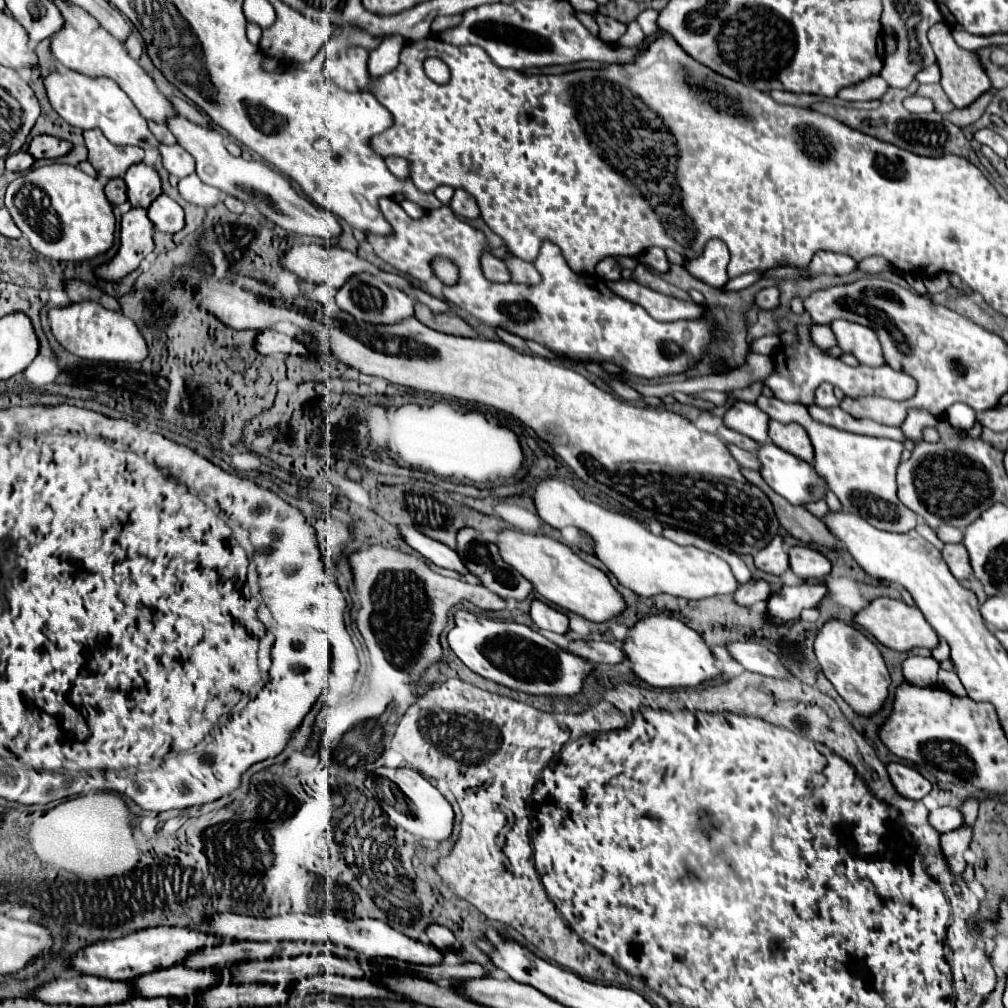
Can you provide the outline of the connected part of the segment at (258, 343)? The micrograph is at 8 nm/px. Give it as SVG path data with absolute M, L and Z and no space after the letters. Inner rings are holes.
M262 331L256 335L254 341L254 349L262 355L268 353L284 353L284 355L308 355L308 351L304 349L304 345L300 345L296 339L278 333L278 331Z

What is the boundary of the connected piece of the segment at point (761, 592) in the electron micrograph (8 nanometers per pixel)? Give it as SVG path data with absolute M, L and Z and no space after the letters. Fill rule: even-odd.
M748 581L746 585L740 585L740 589L734 593L734 601L742 607L750 607L758 601L766 601L770 597L770 585L766 581Z

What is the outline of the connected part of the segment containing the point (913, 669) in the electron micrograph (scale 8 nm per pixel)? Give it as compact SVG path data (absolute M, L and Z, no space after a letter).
M908 657L902 663L904 679L912 685L930 687L938 683L938 661L932 657Z

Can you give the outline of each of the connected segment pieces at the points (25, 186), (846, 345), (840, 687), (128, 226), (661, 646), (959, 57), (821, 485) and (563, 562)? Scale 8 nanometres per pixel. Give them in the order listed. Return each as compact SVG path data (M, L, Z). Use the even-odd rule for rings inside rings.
M52 163L38 169L30 169L28 173L16 177L6 191L6 207L22 231L22 235L30 241L30 245L50 257L50 259L62 259L62 261L82 261L90 259L94 255L100 255L102 251L110 249L114 243L114 213L112 205L108 203L104 195L104 185L96 179L86 175L82 169L66 163Z
M838 319L830 325L830 329L838 341L838 347L844 353L852 353L862 365L870 365L870 367L884 365L880 341L870 327Z
M828 619L816 635L814 653L820 661L820 667L840 697L860 715L872 715L878 711L888 697L890 675L884 665L882 653L874 641L870 641L862 631L846 625L840 619Z
M130 209L120 221L120 247L116 255L94 269L96 277L108 283L116 283L128 273L136 271L142 259L154 249L152 223L146 209Z
M652 615L638 621L628 631L622 649L632 663L634 673L652 687L698 687L722 675L722 671L716 667L716 657L706 645L704 637L680 619L668 615Z
M936 23L934 27L930 27L928 31L928 39L930 39L930 45L936 53L936 59L938 59L938 65L940 65L940 71L942 71L942 79L940 79L940 85L942 89L946 91L946 95L950 97L950 101L956 105L956 107L968 107L978 95L982 95L984 91L992 89L990 87L990 81L976 57L976 53L970 53L970 51L964 51L960 49L954 39L952 39L952 33L950 29L946 27L946 23Z
M764 443L758 449L756 455L758 455L760 463L762 463L762 471L760 473L762 473L764 481L778 495L782 495L788 503L792 503L792 505L808 505L808 503L816 503L816 501L820 501L820 499L826 497L826 491L828 491L826 481L820 479L818 471L810 463L806 463L806 461L802 461L802 459L786 453L786 451L782 451L774 443Z
M506 529L500 533L496 545L500 549L500 557L510 567L520 571L542 597L546 597L550 603L562 609L582 615L584 619L594 623L610 621L628 609L622 593L614 589L614 585L610 583L604 571L582 561L570 547L566 547L556 539L542 537L542 535L526 535L514 529Z

